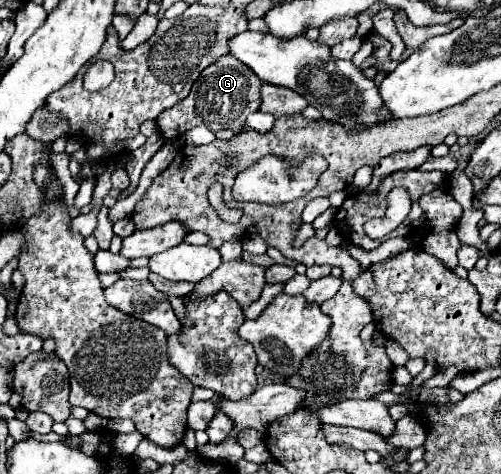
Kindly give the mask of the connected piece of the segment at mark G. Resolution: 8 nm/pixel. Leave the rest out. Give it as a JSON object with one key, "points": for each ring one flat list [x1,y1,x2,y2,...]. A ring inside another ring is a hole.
{"points":[[224,55,202,71,186,99,156,117,160,133,164,139,176,139,196,125,206,125,214,133,220,129,238,131,246,123,246,117,260,109,260,87,262,81,258,79,258,75,254,75,250,67,246,67,232,55]]}

